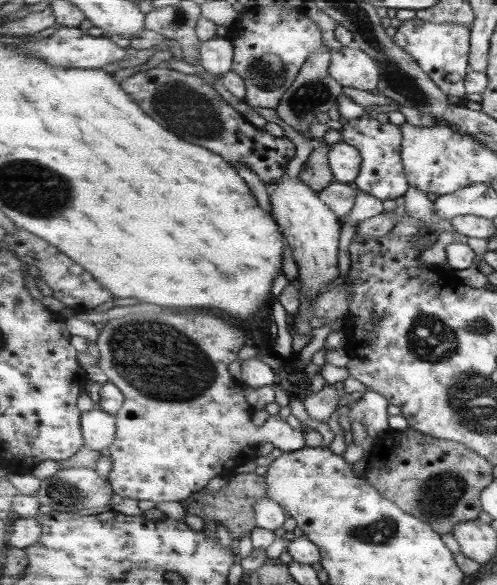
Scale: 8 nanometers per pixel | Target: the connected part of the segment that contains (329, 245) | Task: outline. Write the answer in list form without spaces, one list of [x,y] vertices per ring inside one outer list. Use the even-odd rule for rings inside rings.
[[[286,174],[283,178],[278,178],[272,190],[274,216],[282,227],[299,266],[302,292],[315,298],[312,300],[311,308],[315,314],[316,299],[327,290],[327,286],[331,286],[337,278],[342,277],[339,268],[341,230],[343,230],[340,215],[321,198],[319,192],[307,186],[299,176],[292,178]]]

